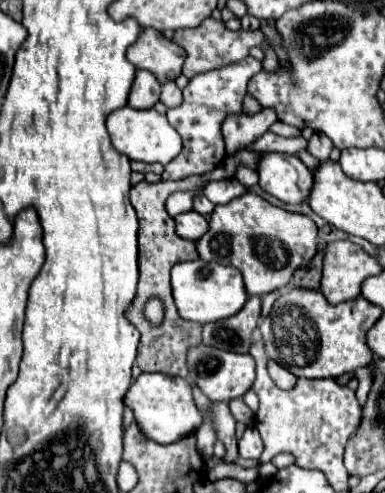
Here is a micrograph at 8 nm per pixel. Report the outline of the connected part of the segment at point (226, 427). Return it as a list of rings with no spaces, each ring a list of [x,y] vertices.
[[[214,402],[212,404],[212,412],[214,412],[214,426],[216,426],[218,440],[226,448],[224,462],[226,464],[234,464],[236,458],[238,458],[238,446],[236,446],[236,436],[234,436],[236,420],[232,418],[232,414],[228,410],[228,402]]]

